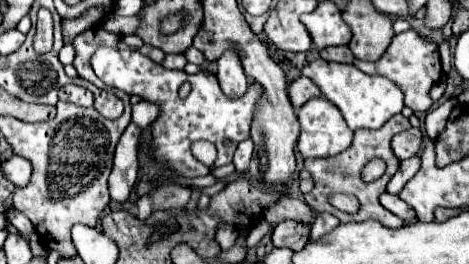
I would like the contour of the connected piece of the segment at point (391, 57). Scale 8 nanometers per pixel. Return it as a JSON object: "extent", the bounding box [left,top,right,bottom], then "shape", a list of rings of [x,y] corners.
{"extent":[354,31,442,111],"shape":[[[404,31],[400,35],[396,35],[390,43],[390,47],[386,49],[386,53],[382,55],[382,59],[378,59],[376,63],[368,63],[368,61],[360,61],[356,59],[354,65],[370,75],[384,75],[390,81],[394,81],[396,85],[400,85],[404,97],[406,97],[406,107],[410,107],[412,111],[428,111],[434,101],[430,99],[430,89],[442,79],[442,67],[440,67],[440,55],[438,55],[438,45],[436,43],[426,43],[416,31]]]}

